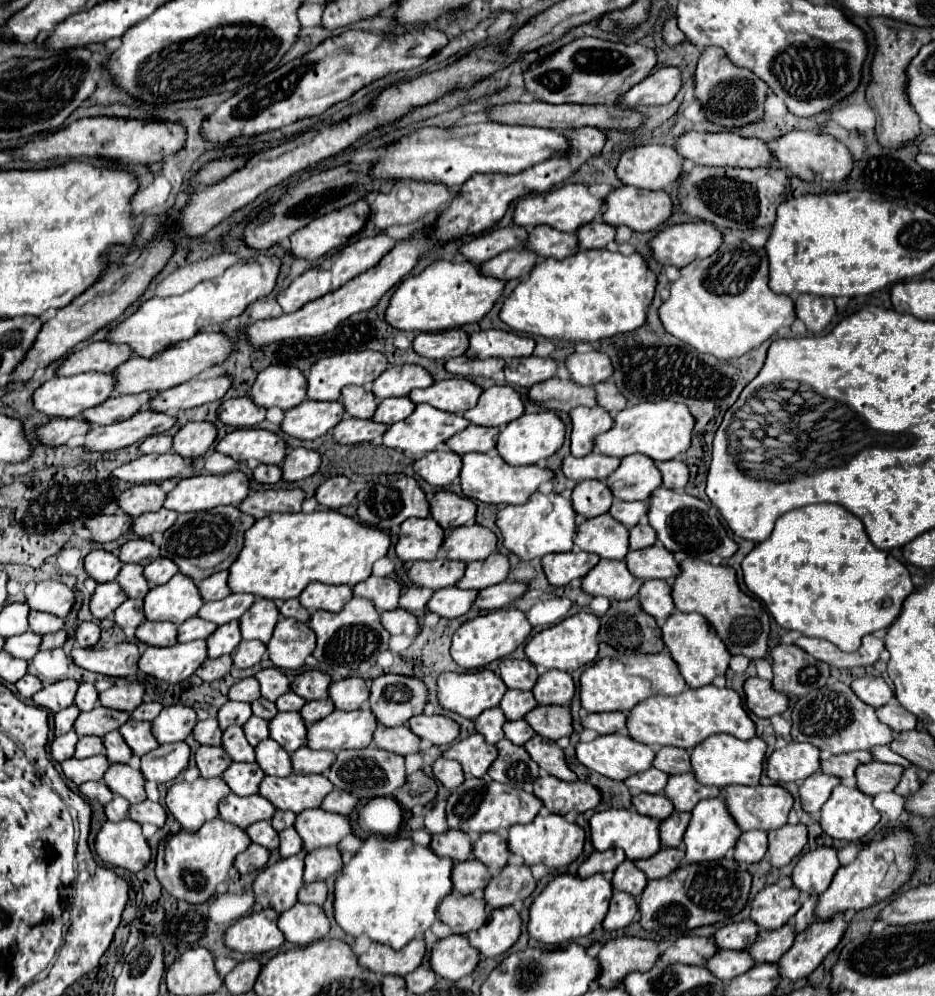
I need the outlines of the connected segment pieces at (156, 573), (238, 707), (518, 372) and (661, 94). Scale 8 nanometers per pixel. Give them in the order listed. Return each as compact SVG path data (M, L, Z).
M159 557L159 559L155 559L153 563L149 563L149 565L145 567L145 577L149 577L151 587L155 587L155 585L167 583L177 571L179 571L179 567L177 567L171 559Z
M227 701L221 709L219 709L219 727L227 729L229 725L239 725L243 727L247 723L247 719L251 717L251 705L249 703L239 703L239 701Z
M513 357L507 359L505 365L505 379L511 385L521 385L521 387L531 387L535 383L547 381L557 375L559 363L551 357Z
M661 67L649 79L641 81L637 87L631 87L617 103L627 107L637 105L665 105L673 101L683 85L683 75L679 67Z

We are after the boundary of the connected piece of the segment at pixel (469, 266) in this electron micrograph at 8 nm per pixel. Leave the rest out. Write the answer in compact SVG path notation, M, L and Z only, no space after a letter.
M467 259L435 261L419 275L405 279L391 295L387 315L389 325L401 331L445 331L481 321L503 295L507 281L481 273L481 265Z

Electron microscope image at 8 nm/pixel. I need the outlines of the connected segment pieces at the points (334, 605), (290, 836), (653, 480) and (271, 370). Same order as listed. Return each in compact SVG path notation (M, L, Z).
M313 581L299 595L299 601L309 613L313 613L317 609L339 611L351 601L351 597L353 597L353 587L349 585L325 585L325 583Z
M293 827L285 829L279 833L281 837L281 845L279 845L279 851L281 851L281 857L291 857L291 855L297 855L301 849L303 849L303 841L301 837L297 835L297 831Z
M641 453L625 457L607 479L613 495L623 501L647 501L661 483L655 461Z
M271 365L257 375L251 397L261 407L291 409L307 399L307 377L297 367Z

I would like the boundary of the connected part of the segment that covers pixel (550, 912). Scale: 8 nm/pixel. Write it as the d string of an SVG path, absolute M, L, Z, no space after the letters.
M595 873L593 877L577 877L577 875L557 875L533 901L531 919L529 919L529 935L541 941L543 945L565 945L577 937L589 935L595 925L605 919L609 899L613 895L613 885L603 873Z

